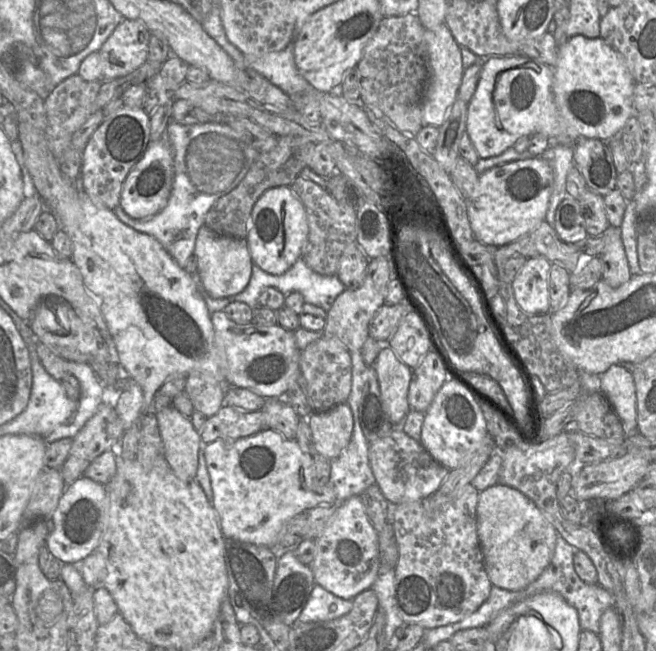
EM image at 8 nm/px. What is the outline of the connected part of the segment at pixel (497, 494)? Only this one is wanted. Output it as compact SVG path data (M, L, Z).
M498 483L480 492L476 517L483 563L492 586L522 590L549 565L557 532L534 502L520 491Z

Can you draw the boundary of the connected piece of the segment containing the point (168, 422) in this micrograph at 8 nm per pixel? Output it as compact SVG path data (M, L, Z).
M173 405L164 407L155 414L163 443L164 456L168 465L181 481L193 481L196 479L198 466L200 434L194 429L190 418L182 415Z

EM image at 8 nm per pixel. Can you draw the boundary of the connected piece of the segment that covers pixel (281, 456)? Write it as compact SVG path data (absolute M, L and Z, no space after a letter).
M266 428L254 435L244 438L217 439L206 446L204 450L204 455L213 491L212 506L218 515L221 531L225 538L236 539L239 541L272 548L277 544L278 536L283 526L291 518L302 512L309 512L311 509L317 507L321 503L334 504L337 500L332 487L329 484L329 481L327 484L319 483L319 481L315 478L315 470L312 455L304 453L300 449L295 439L286 439L279 432L274 431L270 428Z

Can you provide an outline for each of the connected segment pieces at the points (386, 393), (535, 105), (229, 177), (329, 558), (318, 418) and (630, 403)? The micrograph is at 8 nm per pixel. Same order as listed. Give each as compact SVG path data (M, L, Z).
M391 348L382 349L374 364L382 399L394 426L401 425L410 411L408 389L412 369L405 365Z
M522 56L479 57L482 68L475 92L468 102L466 133L480 158L498 156L523 136L543 134L551 144L572 144L565 132L553 94L553 70L542 62Z
M171 121L165 138L173 151L174 179L166 206L157 214L134 219L117 206L113 211L125 225L156 238L177 264L185 269L188 258L194 254L200 227L213 204L228 194L243 180L260 151L251 147L229 125L205 123L182 125Z
M352 496L339 503L315 543L315 555L309 565L315 584L345 600L352 600L361 592L371 589L380 567L378 535L365 513L360 496Z
M347 403L308 417L316 453L334 460L348 446L353 431L353 415Z
M613 365L601 375L601 392L621 420L624 432L637 432L635 384L631 372L621 365Z

